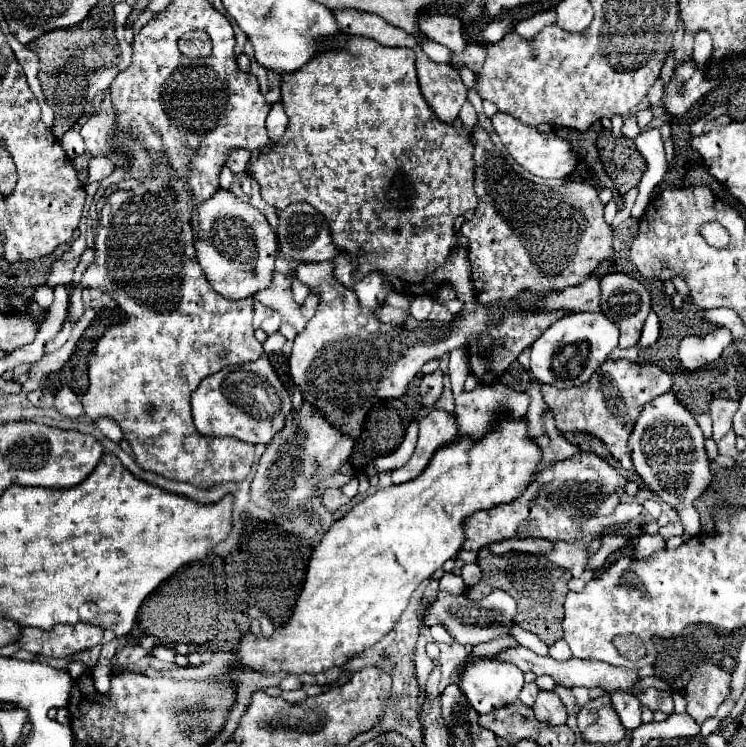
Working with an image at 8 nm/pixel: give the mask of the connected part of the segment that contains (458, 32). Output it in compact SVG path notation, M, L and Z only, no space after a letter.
M424 12L422 14L422 32L430 40L450 48L456 54L464 52L466 48L466 42L462 36L462 24L454 16L440 16L440 14Z

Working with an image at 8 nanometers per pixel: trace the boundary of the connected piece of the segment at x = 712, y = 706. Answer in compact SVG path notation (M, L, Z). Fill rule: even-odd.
M714 664L696 666L690 682L686 684L686 712L702 724L706 718L716 716L718 706L730 694L730 672Z

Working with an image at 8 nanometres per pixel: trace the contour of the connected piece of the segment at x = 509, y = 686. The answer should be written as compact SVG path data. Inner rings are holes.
M470 656L460 674L458 686L460 686L462 694L468 698L468 702L472 704L472 708L478 714L486 714L500 706L508 706L518 698L518 694L524 686L524 672L518 670L518 666L498 660L498 658L490 658L490 656L474 656L472 658Z

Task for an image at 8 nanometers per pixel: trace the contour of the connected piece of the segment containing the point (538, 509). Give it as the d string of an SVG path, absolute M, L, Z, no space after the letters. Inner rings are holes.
M578 452L574 458L552 464L534 484L526 488L516 500L494 506L492 510L476 512L464 520L464 550L480 550L504 538L550 538L574 540L580 536L580 522L590 516L608 516L620 504L624 494L624 476L618 474L604 458L592 452Z

